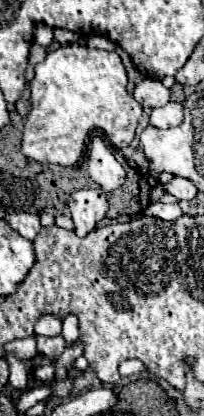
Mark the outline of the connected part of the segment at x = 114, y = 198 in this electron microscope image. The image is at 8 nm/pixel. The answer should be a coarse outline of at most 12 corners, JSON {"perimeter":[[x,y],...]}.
{"perimeter":[[123,161],[127,179],[109,193],[109,219],[149,207],[149,183]]}

